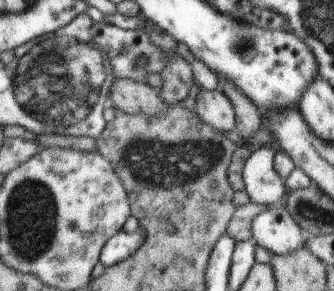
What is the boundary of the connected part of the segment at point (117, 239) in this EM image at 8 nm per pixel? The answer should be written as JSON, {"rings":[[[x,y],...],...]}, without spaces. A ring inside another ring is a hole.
{"rings":[[[141,227],[132,233],[127,233],[123,230],[117,232],[102,247],[99,261],[102,262],[105,268],[108,268],[118,264],[118,262],[128,260],[142,246],[145,236],[146,234],[142,232]]]}

